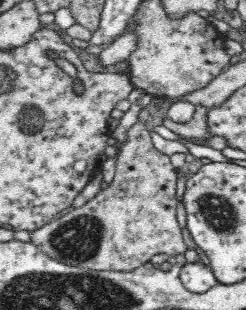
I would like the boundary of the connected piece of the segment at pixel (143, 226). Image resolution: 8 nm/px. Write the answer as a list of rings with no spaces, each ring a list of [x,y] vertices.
[[[143,123],[133,124],[117,147],[115,175],[107,187],[100,188],[82,206],[68,208],[48,224],[29,231],[30,240],[44,254],[68,266],[128,272],[150,262],[155,254],[174,256],[185,252],[182,227],[176,219],[176,169],[170,163],[170,157],[152,145],[150,133]]]

